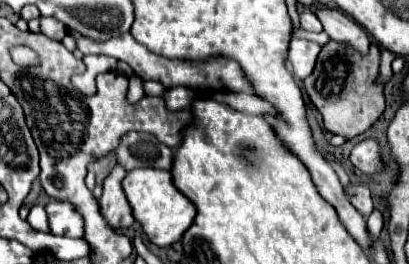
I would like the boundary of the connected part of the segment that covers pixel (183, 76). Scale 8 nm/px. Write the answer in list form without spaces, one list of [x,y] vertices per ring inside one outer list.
[[[70,31],[70,35],[76,41],[76,47],[84,53],[84,55],[108,55],[114,57],[118,61],[124,61],[132,67],[132,71],[148,81],[160,81],[164,87],[176,87],[176,85],[184,85],[184,87],[204,87],[204,91],[220,91],[220,89],[234,89],[234,91],[250,91],[250,87],[246,85],[246,79],[242,77],[242,71],[238,69],[236,61],[226,61],[222,57],[216,59],[208,59],[204,63],[190,63],[190,61],[178,61],[178,59],[166,59],[160,55],[150,53],[148,49],[144,49],[142,45],[138,45],[138,41],[134,41],[134,37],[130,33],[122,33],[118,37],[110,37],[106,41],[98,41],[92,37],[86,37],[78,31]]]

